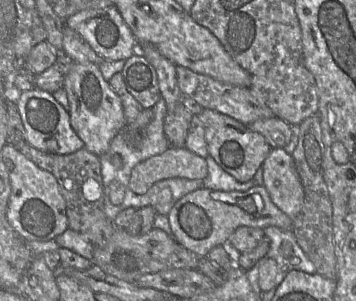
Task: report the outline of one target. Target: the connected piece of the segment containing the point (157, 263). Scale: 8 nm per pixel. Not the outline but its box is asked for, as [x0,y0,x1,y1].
[92,228,200,283]

